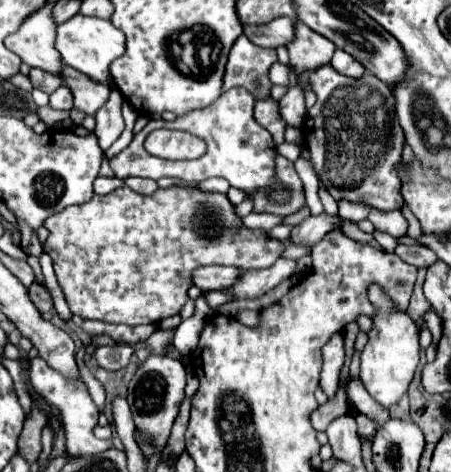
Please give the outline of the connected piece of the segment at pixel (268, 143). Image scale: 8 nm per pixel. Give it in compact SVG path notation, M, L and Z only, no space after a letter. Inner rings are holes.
M233 89L233 91L225 91L209 107L201 111L189 111L189 115L181 115L175 121L151 119L133 137L127 149L123 149L109 163L111 163L111 169L115 171L115 177L119 179L147 177L157 181L161 177L177 177L189 185L195 185L209 177L221 177L221 179L227 179L231 187L241 189L249 199L257 193L257 189L265 187L269 189L269 201L285 203L285 185L277 179L275 157L277 157L277 145L271 133L263 129L253 117L253 97L245 89ZM161 127L189 131L201 137L207 143L207 153L195 161L167 161L167 159L149 155L143 147L143 141L153 129L161 129Z

